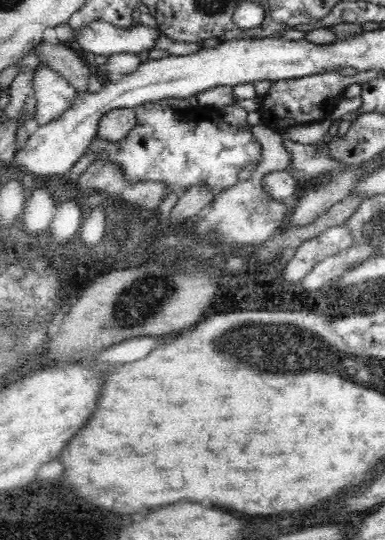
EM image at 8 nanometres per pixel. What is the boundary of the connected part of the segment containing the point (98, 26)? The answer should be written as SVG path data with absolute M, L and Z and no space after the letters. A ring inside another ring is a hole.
M92 20L82 28L71 28L72 40L87 54L116 54L134 52L144 56L146 50L156 49L158 31L137 21L128 29L114 26L103 20Z

